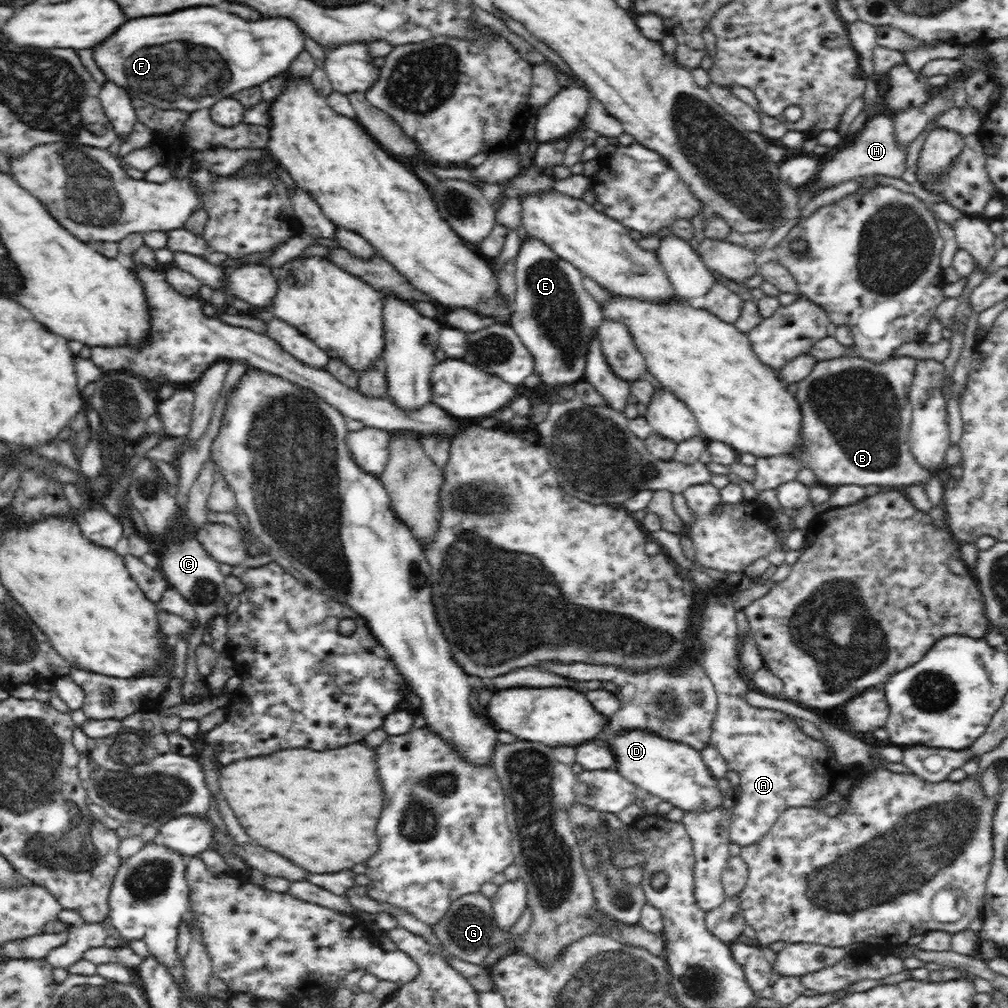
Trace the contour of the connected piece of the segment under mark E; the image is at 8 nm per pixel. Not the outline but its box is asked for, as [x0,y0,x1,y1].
[510,235,604,402]

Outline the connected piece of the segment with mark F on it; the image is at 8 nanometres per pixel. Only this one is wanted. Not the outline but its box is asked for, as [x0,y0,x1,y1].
[92,6,304,112]

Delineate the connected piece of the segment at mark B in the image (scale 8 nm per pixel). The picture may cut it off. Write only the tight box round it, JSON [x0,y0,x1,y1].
[753,356,932,492]

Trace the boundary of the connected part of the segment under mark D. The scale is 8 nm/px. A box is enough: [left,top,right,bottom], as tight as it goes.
[599,726,724,812]

